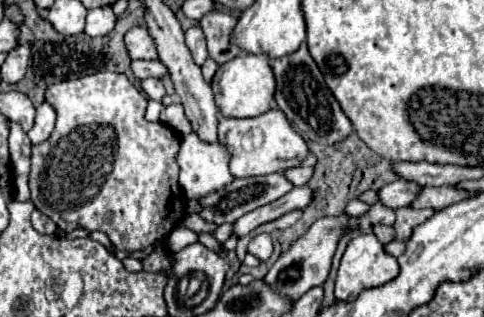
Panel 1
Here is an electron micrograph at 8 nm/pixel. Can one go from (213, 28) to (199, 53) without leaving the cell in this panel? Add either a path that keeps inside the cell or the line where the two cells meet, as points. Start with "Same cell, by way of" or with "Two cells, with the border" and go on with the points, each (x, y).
Two cells, with the border (197, 23), (204, 32), (207, 41), (207, 50), (209, 56)

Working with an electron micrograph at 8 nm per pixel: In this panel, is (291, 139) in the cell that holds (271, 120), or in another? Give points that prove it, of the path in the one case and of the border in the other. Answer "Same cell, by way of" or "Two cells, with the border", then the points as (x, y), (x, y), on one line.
Same cell, by way of (282, 131)

